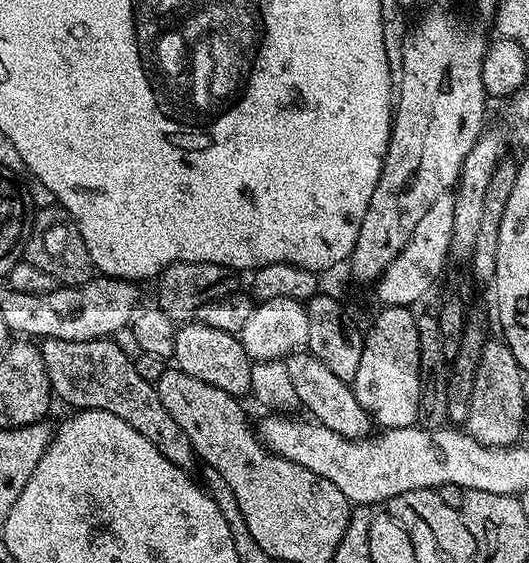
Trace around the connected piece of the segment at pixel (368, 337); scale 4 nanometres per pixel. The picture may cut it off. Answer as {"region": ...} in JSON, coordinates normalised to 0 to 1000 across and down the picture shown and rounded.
{"region":[[[726,544],[720,558],[703,572],[703,581],[694,581],[688,595],[688,616],[684,618],[684,641],[677,647],[677,668],[669,668],[664,687],[677,718],[696,734],[696,741],[713,758],[726,764],[743,764],[745,760],[767,760],[769,757],[788,755],[786,741],[790,739],[790,703],[794,702],[794,620],[790,618],[790,575],[786,574],[788,560],[769,544]]]}

